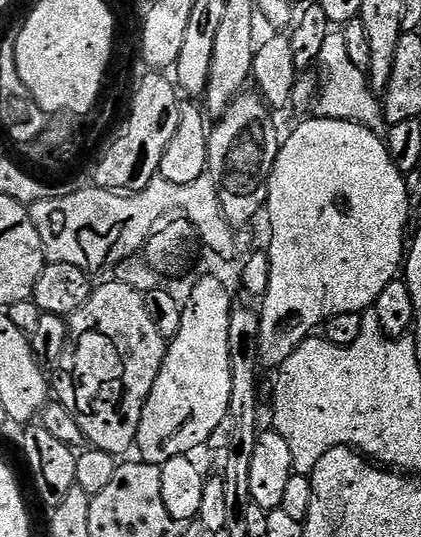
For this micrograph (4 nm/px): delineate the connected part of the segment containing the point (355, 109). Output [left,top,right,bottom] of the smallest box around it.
[315,32,388,139]

